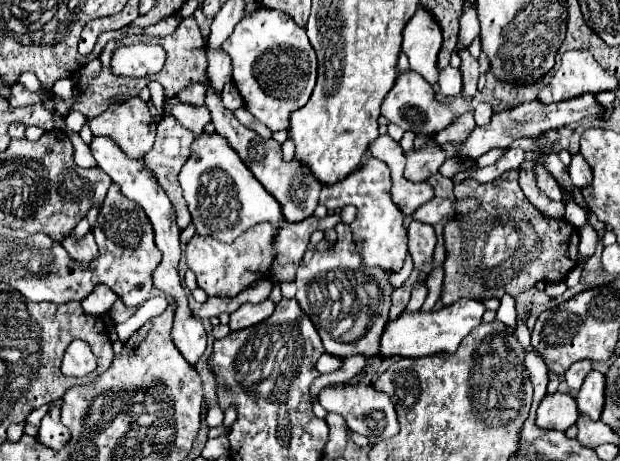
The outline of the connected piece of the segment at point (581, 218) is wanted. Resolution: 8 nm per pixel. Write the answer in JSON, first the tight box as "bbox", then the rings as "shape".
{"bbox":[564,200,588,228],"shape":[[[570,200],[570,204],[566,206],[566,216],[564,216],[564,218],[566,218],[572,226],[582,228],[584,222],[586,222],[586,218],[588,218],[588,212],[582,210],[574,200]]]}

